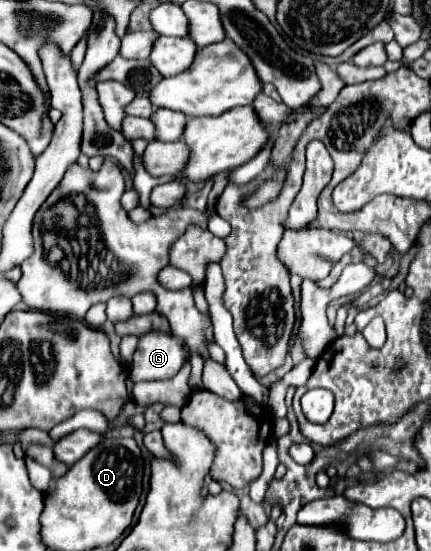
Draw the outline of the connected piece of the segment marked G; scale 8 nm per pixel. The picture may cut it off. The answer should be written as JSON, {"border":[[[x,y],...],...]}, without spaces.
{"border":[[[146,333],[138,341],[130,381],[156,381],[172,379],[184,365],[186,351],[180,339],[166,333]]]}

